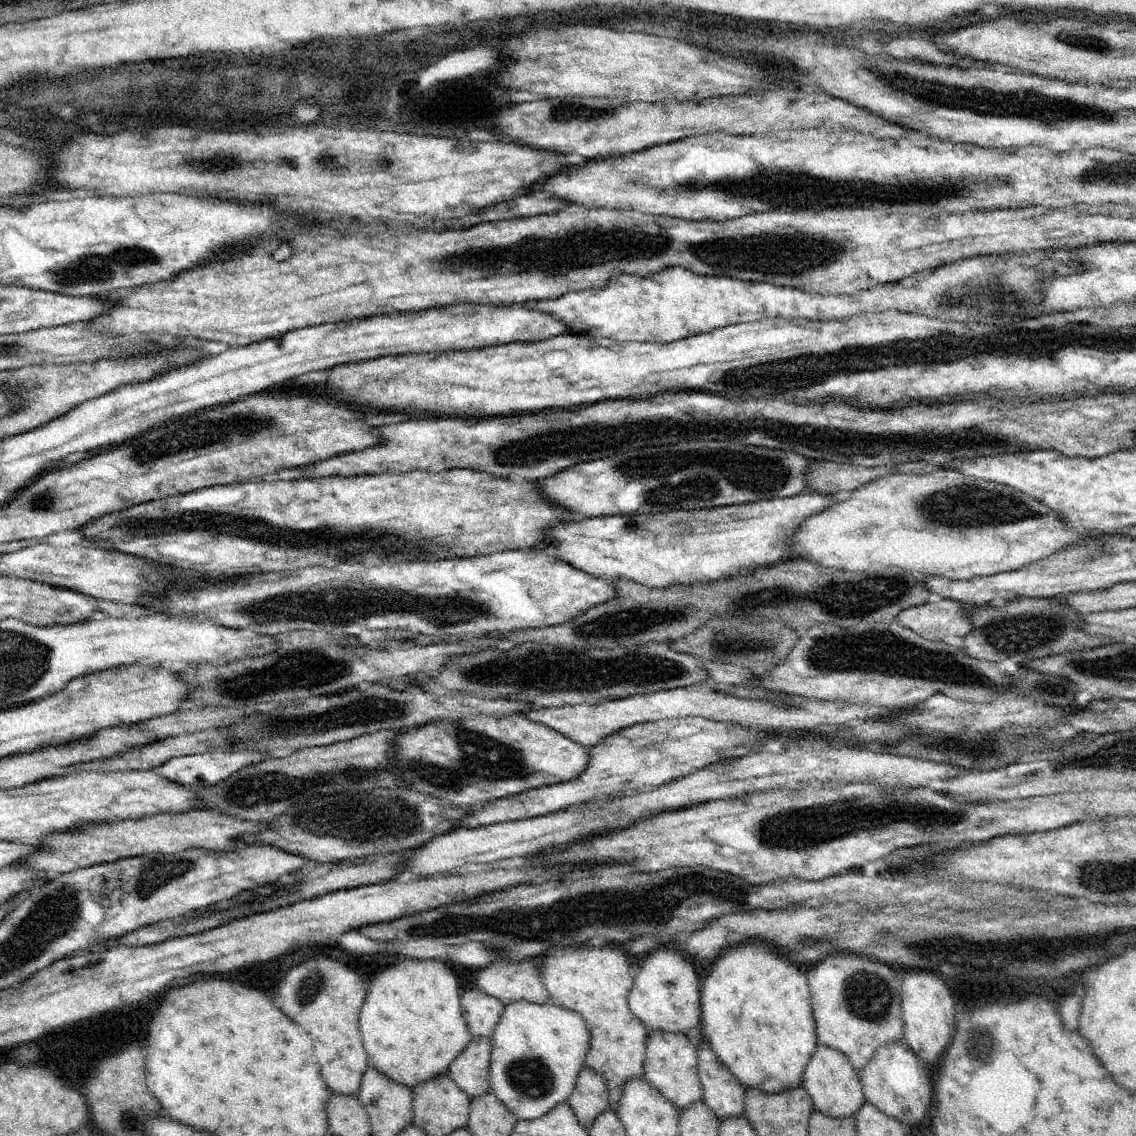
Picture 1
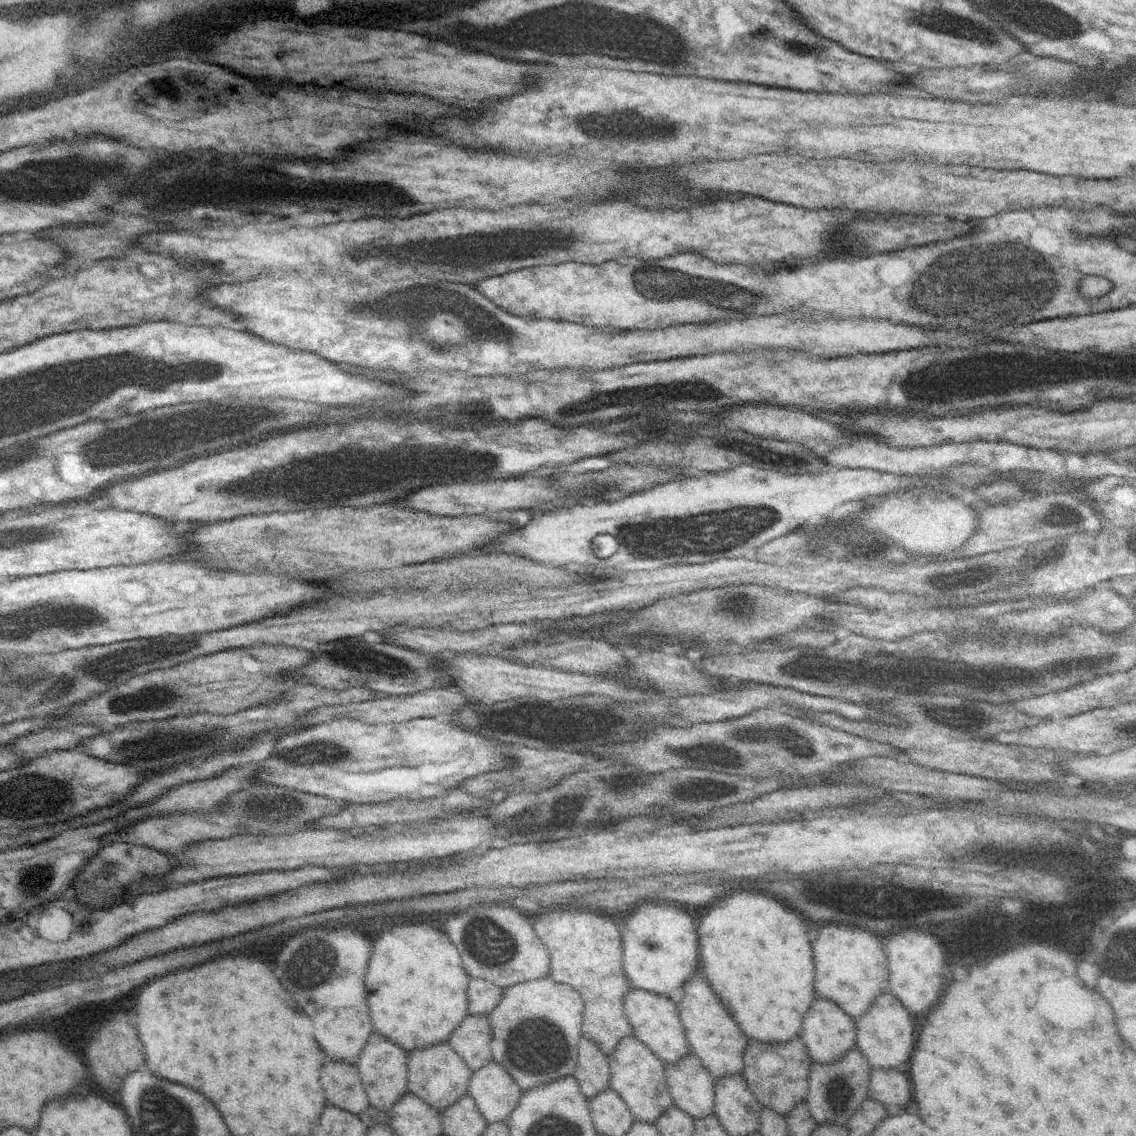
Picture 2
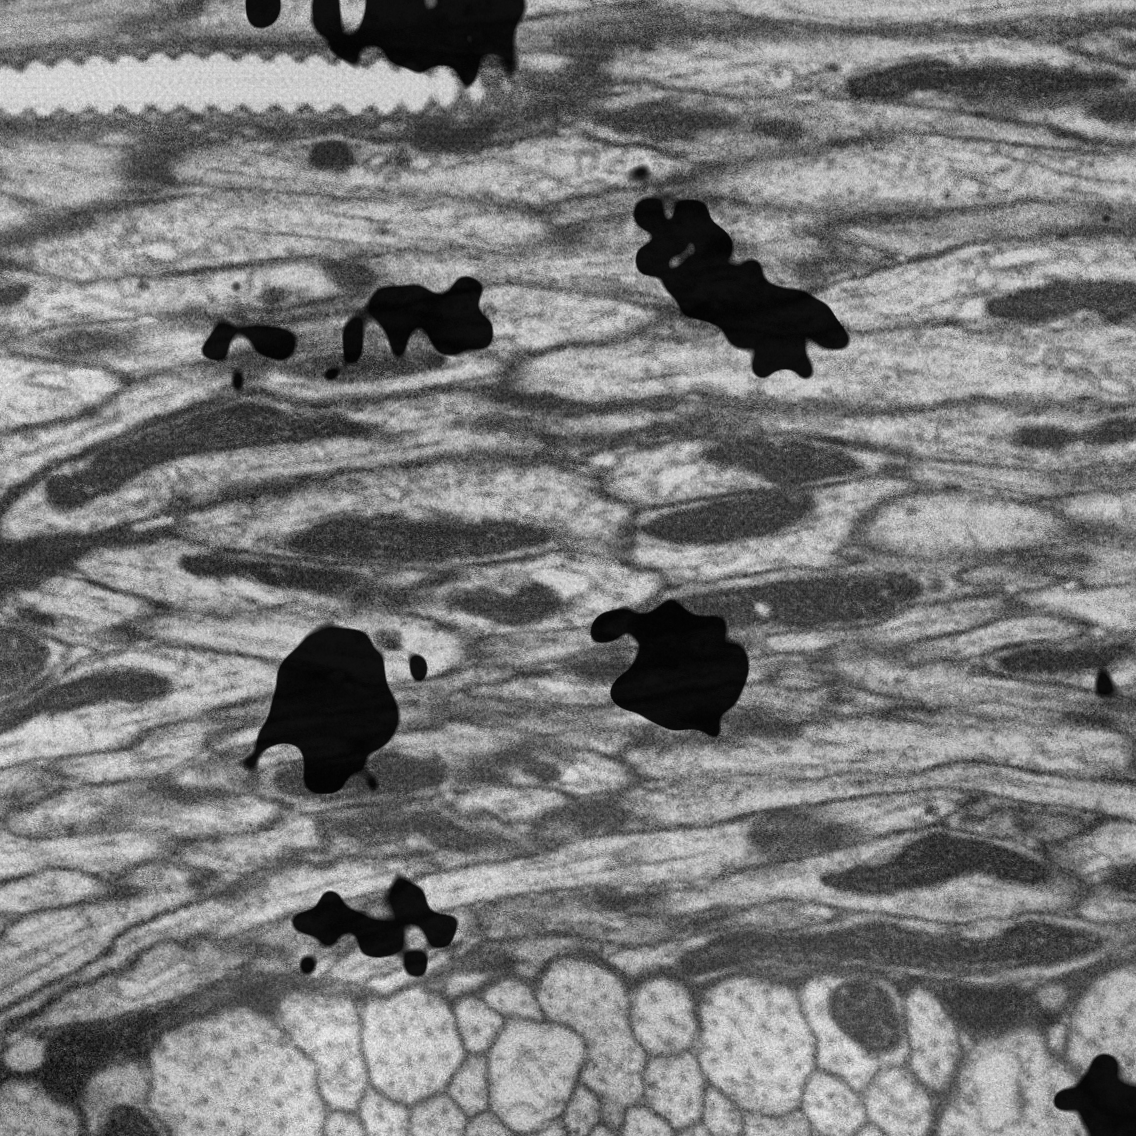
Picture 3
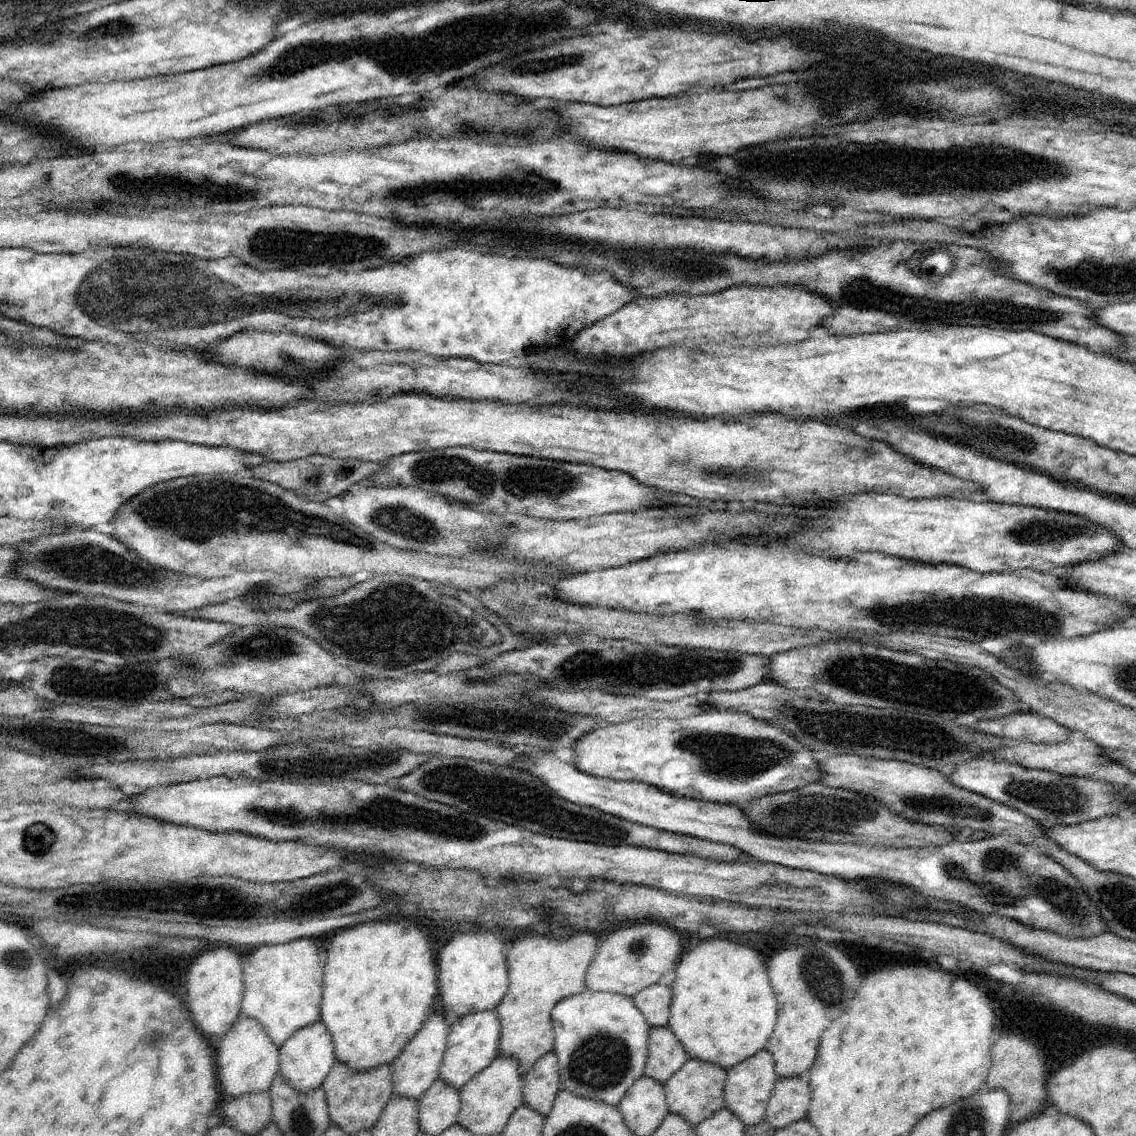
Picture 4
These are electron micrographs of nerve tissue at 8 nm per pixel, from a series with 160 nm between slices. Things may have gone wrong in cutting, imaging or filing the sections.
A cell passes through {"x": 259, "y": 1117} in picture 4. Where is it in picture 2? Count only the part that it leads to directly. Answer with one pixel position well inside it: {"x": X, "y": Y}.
{"x": 891, "y": 1087}

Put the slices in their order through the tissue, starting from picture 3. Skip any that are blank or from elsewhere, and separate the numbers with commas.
3, 1, 4, 2

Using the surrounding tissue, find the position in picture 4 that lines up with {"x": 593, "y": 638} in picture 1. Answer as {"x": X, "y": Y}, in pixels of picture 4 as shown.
{"x": 542, "y": 638}

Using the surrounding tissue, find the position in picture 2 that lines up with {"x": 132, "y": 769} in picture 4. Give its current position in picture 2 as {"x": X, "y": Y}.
{"x": 1003, "y": 769}

